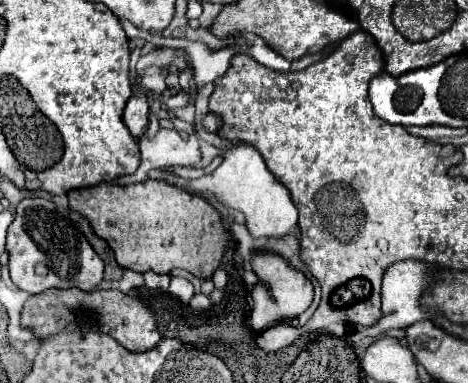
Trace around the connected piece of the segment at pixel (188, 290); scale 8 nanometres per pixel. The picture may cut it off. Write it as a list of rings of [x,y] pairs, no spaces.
[[[173,278],[171,280],[171,286],[169,286],[169,292],[173,294],[173,296],[177,296],[181,302],[189,302],[191,298],[193,298],[193,286],[191,286],[191,282],[187,280],[187,278]]]

